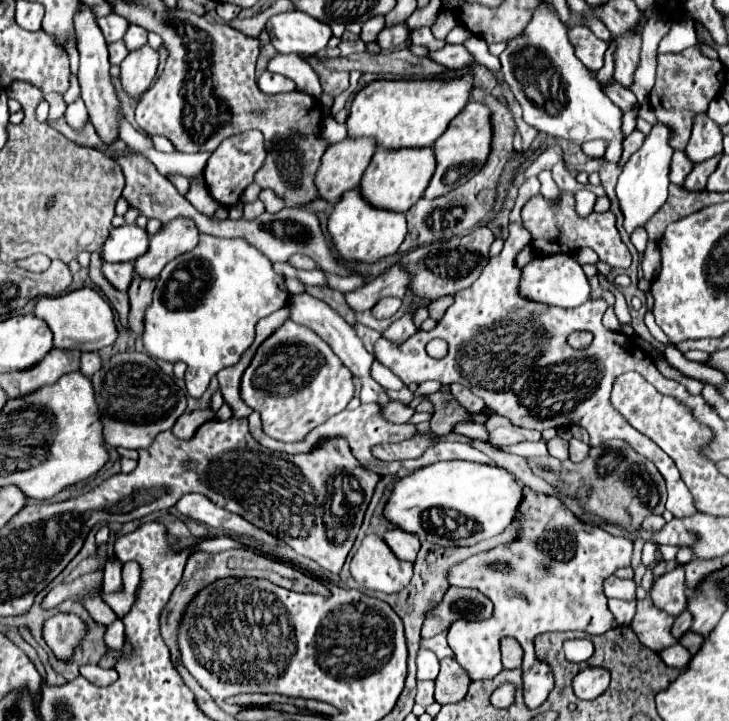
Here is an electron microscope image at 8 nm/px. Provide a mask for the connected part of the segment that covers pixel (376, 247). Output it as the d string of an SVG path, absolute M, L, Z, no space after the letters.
M352 190L344 194L344 198L332 208L328 216L328 232L332 246L346 262L378 262L386 256L392 256L398 252L398 246L406 238L406 218L398 212L388 210L376 210L366 200L362 200L360 190Z

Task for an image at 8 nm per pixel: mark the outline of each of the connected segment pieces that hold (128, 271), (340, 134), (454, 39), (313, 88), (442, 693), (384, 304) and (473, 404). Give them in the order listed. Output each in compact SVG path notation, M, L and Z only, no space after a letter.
M106 262L102 266L104 276L118 290L128 290L128 286L132 282L132 270L134 270L132 262Z
M328 116L322 124L321 133L329 144L333 144L347 136L347 128L344 123L338 123L334 117Z
M464 26L464 30L452 30L448 36L446 36L446 42L450 44L464 44L466 40L470 40L474 34Z
M276 54L276 58L272 58L268 62L268 70L292 78L300 92L304 92L316 100L322 98L322 88L320 88L318 76L304 58L300 58L296 54Z
M452 658L440 660L440 674L436 678L436 702L438 704L450 704L460 702L466 696L468 690L468 674L466 670Z
M384 298L380 300L374 308L372 308L372 316L376 320L384 320L384 318L392 318L402 306L402 300L400 298Z
M452 384L450 386L450 392L454 394L454 398L468 410L468 412L474 412L474 414L482 414L482 408L484 408L484 400L478 398L476 394L472 394L468 388L460 386L460 384Z

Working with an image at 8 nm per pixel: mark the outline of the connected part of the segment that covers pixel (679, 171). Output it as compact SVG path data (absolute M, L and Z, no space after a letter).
M674 152L672 156L672 174L670 174L670 180L674 184L684 184L686 176L692 172L694 168L694 162L690 158L686 158L684 152Z

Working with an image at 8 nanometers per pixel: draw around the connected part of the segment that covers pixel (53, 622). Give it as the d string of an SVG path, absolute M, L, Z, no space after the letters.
M60 613L44 624L44 640L58 658L66 660L72 648L82 641L86 630L86 624L74 614Z

